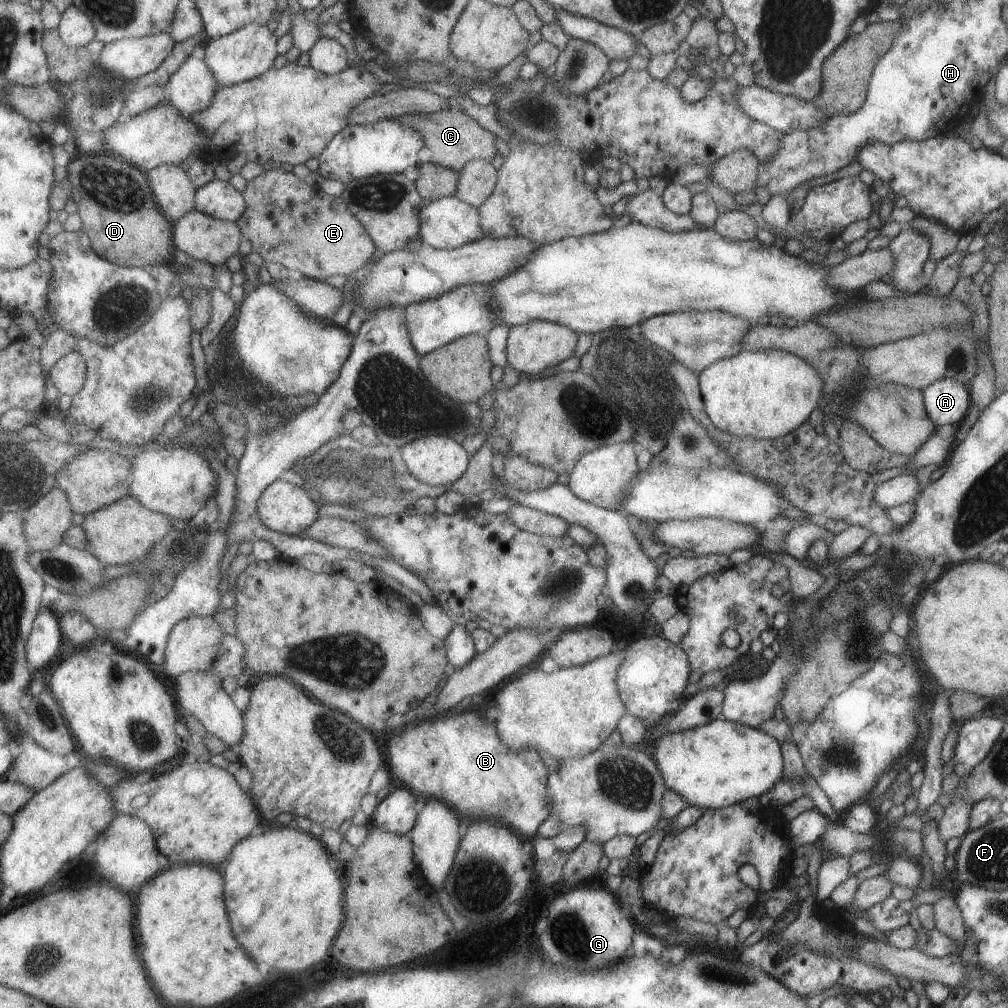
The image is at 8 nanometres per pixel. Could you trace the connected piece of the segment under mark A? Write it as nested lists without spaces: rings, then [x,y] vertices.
[[[951,379],[933,381],[922,390],[925,414],[937,425],[958,427],[971,406],[968,386]]]

